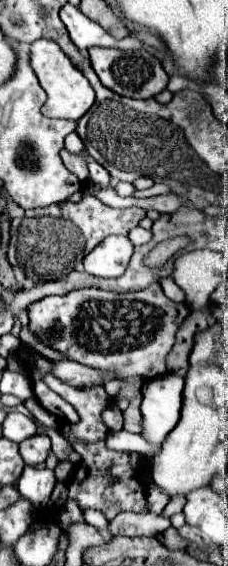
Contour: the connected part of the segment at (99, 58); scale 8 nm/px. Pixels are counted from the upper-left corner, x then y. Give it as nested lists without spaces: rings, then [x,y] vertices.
[[[91,48],[89,58],[93,70],[97,72],[103,86],[113,90],[119,96],[127,98],[153,98],[161,90],[167,88],[169,76],[165,74],[161,62],[145,50],[115,50],[115,48]]]

